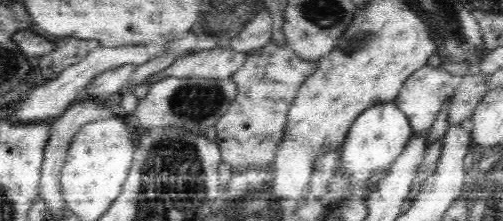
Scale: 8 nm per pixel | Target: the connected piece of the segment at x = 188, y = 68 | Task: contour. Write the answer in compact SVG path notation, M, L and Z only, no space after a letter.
M218 43L213 49L207 49L184 55L178 58L170 67L163 68L162 72L152 75L142 82L158 82L166 77L201 77L201 78L231 78L245 63L246 53L234 51L229 44L221 46Z

